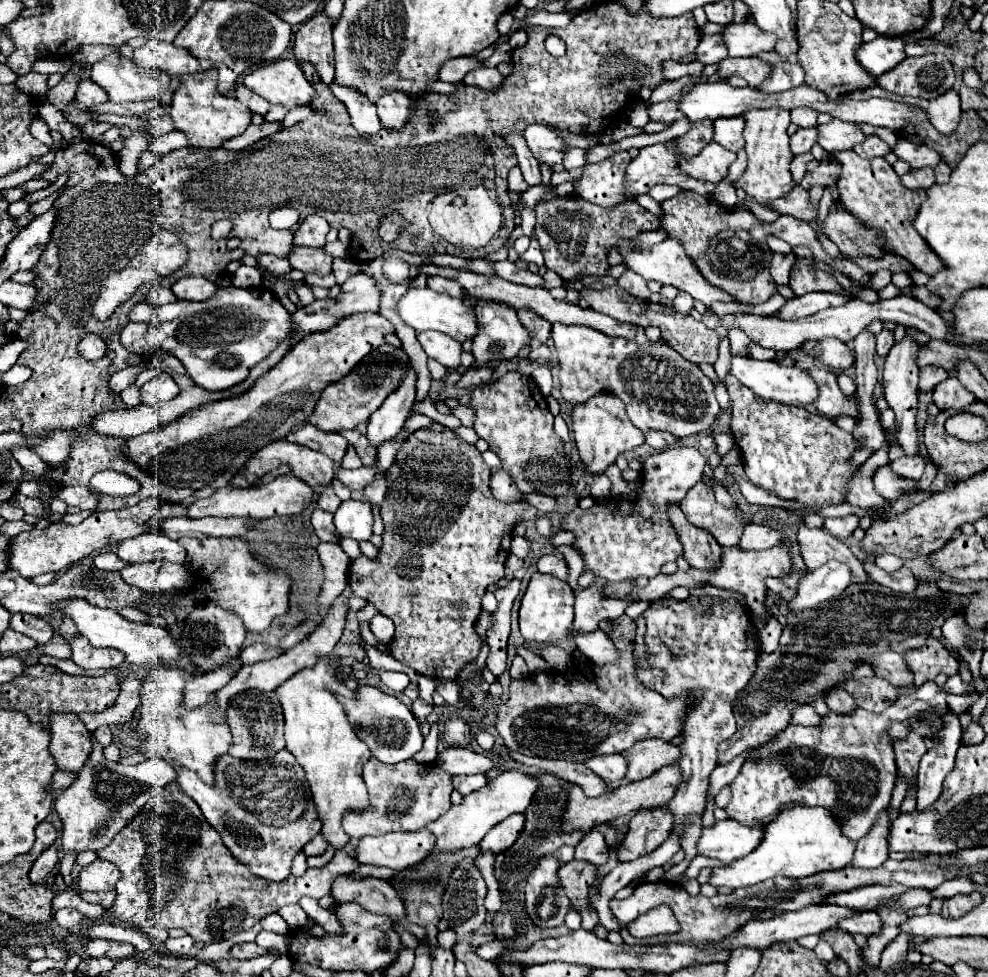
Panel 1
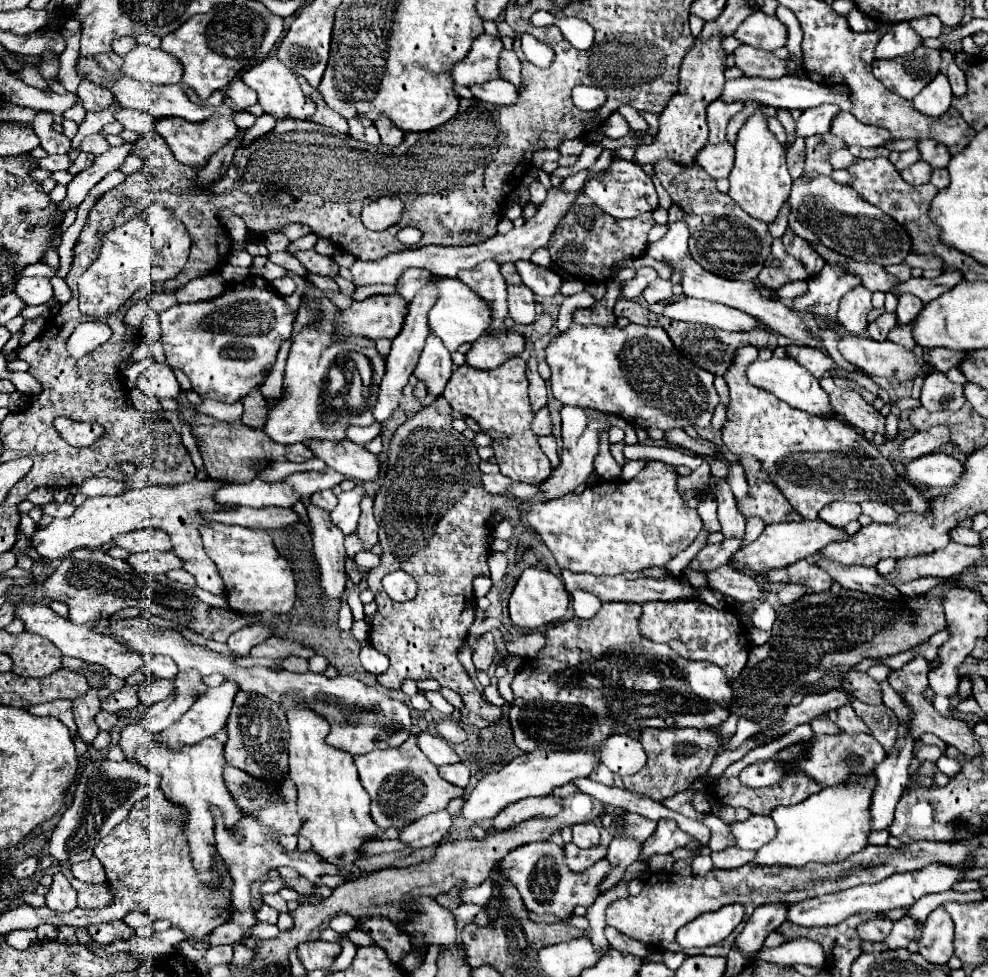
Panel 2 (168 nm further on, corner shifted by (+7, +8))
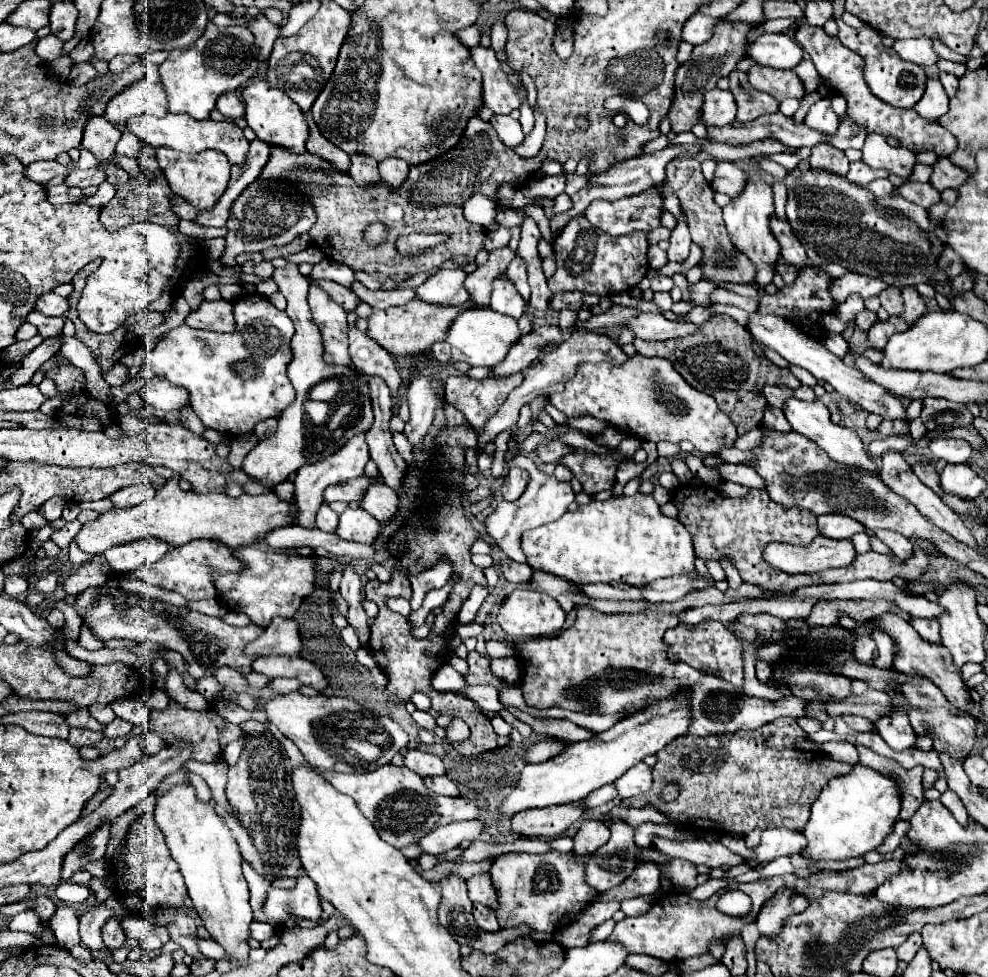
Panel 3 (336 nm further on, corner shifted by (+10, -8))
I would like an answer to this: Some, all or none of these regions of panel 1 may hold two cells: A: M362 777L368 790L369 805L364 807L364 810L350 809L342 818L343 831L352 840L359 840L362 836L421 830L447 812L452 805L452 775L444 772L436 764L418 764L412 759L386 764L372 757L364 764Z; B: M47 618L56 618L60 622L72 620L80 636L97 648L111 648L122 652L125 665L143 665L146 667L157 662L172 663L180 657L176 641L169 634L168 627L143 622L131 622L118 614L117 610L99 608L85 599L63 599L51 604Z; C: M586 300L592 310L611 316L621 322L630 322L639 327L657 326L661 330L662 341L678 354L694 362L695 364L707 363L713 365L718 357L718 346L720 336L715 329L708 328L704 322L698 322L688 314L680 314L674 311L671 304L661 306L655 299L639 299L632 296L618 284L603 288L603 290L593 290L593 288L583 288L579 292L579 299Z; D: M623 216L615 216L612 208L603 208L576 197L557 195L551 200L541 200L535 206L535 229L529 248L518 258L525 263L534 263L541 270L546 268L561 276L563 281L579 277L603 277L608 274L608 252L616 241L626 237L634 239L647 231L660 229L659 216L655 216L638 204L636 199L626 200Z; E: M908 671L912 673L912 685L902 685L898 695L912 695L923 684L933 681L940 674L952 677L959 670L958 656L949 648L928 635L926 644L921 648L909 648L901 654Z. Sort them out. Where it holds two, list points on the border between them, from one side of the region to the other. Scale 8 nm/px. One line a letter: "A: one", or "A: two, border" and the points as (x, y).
A: one
B: one
C: one
D: two, border (532, 234), (544, 258), (544, 267)
E: one

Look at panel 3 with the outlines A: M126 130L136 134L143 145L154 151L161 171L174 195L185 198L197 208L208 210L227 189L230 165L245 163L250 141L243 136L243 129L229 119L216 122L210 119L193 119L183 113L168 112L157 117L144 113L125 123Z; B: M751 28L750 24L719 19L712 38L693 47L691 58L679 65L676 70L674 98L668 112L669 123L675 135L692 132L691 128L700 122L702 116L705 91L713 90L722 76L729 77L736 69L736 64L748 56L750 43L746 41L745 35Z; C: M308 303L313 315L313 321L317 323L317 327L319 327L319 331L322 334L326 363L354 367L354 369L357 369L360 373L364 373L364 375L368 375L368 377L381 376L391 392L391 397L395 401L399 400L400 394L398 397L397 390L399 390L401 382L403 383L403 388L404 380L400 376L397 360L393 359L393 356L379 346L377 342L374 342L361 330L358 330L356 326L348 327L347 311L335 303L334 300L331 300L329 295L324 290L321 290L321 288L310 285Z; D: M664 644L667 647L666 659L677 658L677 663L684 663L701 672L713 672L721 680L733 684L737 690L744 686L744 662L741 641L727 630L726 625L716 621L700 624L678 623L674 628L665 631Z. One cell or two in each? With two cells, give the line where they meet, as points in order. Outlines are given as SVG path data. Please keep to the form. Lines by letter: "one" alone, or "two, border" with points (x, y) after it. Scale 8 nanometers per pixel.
A: two, border (153, 150), (166, 146), (182, 152), (196, 152), (212, 147), (219, 150), (230, 164)
B: one
C: two, border (348, 327), (347, 351), (354, 366)
D: one

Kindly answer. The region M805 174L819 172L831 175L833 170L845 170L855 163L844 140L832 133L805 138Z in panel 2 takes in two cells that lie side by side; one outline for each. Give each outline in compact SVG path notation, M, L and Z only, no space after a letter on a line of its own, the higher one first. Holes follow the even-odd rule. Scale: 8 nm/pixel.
M832 133L817 134L805 138L805 174L819 172L822 175L831 175L834 168L830 165L829 155L840 149L847 149L844 140Z
M840 149L829 155L829 162L834 170L845 170L854 166L855 156L852 156L847 149Z

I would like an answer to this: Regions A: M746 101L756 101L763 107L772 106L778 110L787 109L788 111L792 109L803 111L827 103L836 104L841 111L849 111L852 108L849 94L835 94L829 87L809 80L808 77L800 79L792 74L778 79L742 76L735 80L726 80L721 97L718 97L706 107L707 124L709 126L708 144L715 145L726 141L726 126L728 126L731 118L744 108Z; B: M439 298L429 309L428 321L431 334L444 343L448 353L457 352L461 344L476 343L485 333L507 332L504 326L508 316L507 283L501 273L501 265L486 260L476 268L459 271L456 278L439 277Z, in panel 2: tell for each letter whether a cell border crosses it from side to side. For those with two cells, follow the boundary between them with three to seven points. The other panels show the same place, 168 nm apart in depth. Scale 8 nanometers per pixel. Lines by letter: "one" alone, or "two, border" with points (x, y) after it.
A: two, border (721, 96), (726, 101), (740, 100), (743, 103)
B: two, border (456, 277), (491, 305), (491, 321), (487, 332)

